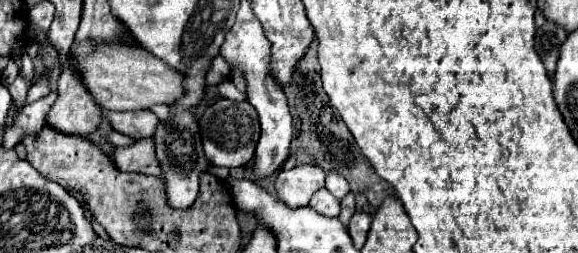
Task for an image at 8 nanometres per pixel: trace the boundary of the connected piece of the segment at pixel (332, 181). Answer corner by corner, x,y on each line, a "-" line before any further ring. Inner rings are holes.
327,174
327,182
325,188
335,196
335,198
343,198
349,192
349,184
341,174

